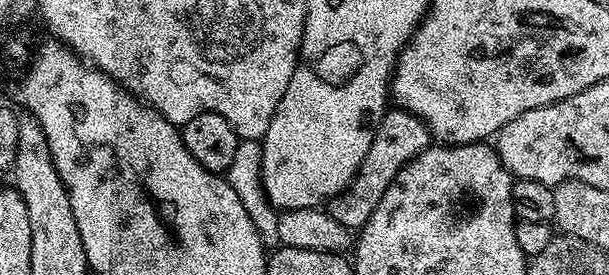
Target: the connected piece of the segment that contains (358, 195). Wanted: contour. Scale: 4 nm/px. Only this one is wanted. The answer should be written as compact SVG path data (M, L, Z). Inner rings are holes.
M388 108L387 112L378 118L375 138L373 139L361 167L355 177L342 192L336 192L329 201L331 217L344 225L346 229L358 231L373 215L377 203L381 203L381 195L389 191L389 183L397 179L397 171L409 164L421 151L432 144L431 130L419 117L415 117L405 109Z

